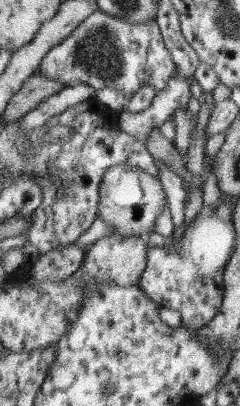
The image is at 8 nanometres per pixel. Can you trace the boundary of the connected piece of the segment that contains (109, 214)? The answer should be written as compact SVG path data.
M117 163L107 169L99 185L99 218L103 218L117 236L142 236L146 237L153 232L157 216L168 206L167 195L161 180L155 175L137 166Z

